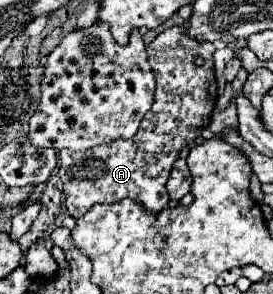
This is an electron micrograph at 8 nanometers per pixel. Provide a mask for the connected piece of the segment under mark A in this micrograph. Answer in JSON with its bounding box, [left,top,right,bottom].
[58,25,218,219]

